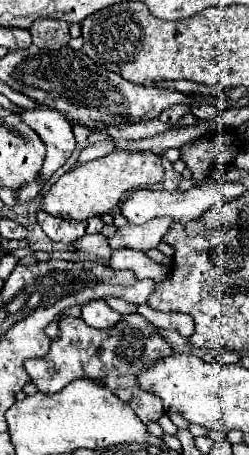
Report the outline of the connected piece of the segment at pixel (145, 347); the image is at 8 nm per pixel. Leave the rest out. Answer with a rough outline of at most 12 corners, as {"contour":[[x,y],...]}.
{"contour":[[138,313],[92,329],[62,317],[48,355],[24,365],[38,391],[98,379],[142,423],[164,415],[140,369],[174,353]]}

